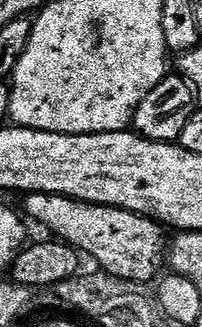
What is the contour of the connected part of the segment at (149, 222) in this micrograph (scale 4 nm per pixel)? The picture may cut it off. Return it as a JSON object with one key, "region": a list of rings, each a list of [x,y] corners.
{"region":[[[41,191],[25,194],[23,199],[23,214],[29,220],[32,218],[46,230],[53,231],[57,240],[76,248],[81,256],[89,255],[103,274],[141,285],[148,285],[152,278],[155,280],[161,274],[160,266],[166,263],[166,231],[156,220],[126,209],[81,203],[79,199],[47,195]]]}

